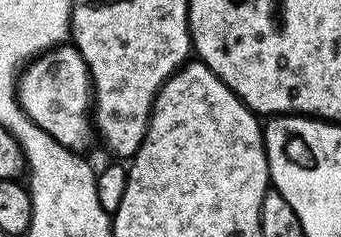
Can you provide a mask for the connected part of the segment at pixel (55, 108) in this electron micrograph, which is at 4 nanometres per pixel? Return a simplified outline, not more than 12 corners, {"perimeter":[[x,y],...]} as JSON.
{"perimeter":[[73,45],[31,59],[18,104],[60,145],[95,142],[90,70]]}

